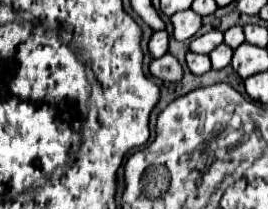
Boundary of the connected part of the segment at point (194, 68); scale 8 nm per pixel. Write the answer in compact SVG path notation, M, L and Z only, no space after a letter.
M187 53L187 65L191 69L191 73L195 75L203 75L211 69L211 61L209 55L197 55L197 53Z

